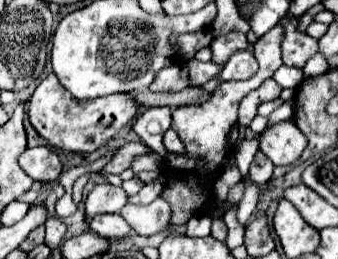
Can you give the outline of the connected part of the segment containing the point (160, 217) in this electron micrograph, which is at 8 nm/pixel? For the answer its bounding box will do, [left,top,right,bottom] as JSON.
[121,197,173,235]

